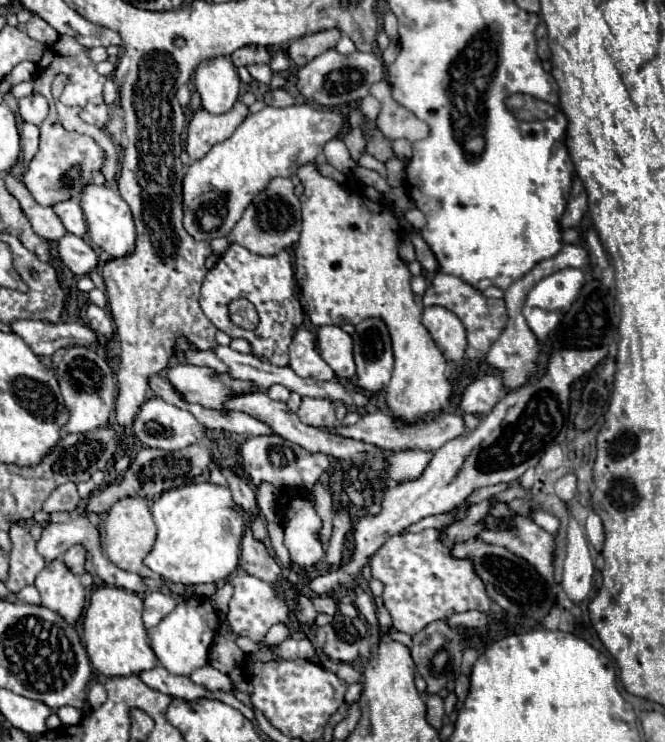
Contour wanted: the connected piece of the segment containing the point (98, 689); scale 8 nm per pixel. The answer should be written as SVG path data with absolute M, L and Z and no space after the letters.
M93 683L93 685L87 689L87 699L89 699L89 705L95 709L107 699L107 691L105 691L105 687L101 683Z

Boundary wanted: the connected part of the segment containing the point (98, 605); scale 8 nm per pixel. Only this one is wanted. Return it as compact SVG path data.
M99 587L93 591L89 599L89 607L85 611L83 621L83 641L91 665L107 675L139 675L141 671L153 669L157 665L157 657L149 645L147 629L143 627L143 597L133 591L125 591L119 587Z

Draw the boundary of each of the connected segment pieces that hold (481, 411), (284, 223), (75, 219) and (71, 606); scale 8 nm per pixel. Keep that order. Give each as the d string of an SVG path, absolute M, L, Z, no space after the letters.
M499 373L493 375L485 375L477 381L473 381L461 399L461 409L465 413L477 413L477 415L485 415L489 413L495 403L503 397L505 387L503 387L503 379Z
M275 177L269 185L255 195L251 205L245 209L243 217L229 233L229 243L237 243L255 255L273 257L279 251L295 245L301 233L301 201L295 195L295 185L289 177Z
M69 199L69 201L61 201L61 203L55 203L53 205L53 211L59 215L59 219L63 221L65 229L73 235L79 235L83 237L87 227L85 227L85 217L83 217L83 211L81 211L81 205L75 201L75 199Z
M51 561L37 575L35 587L41 593L41 605L59 613L69 625L75 625L85 607L85 587L65 563Z

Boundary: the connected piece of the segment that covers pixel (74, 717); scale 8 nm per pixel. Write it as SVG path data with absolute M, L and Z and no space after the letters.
M61 707L59 709L59 717L61 717L61 723L63 725L75 725L75 723L79 723L79 719L83 715L75 707Z

